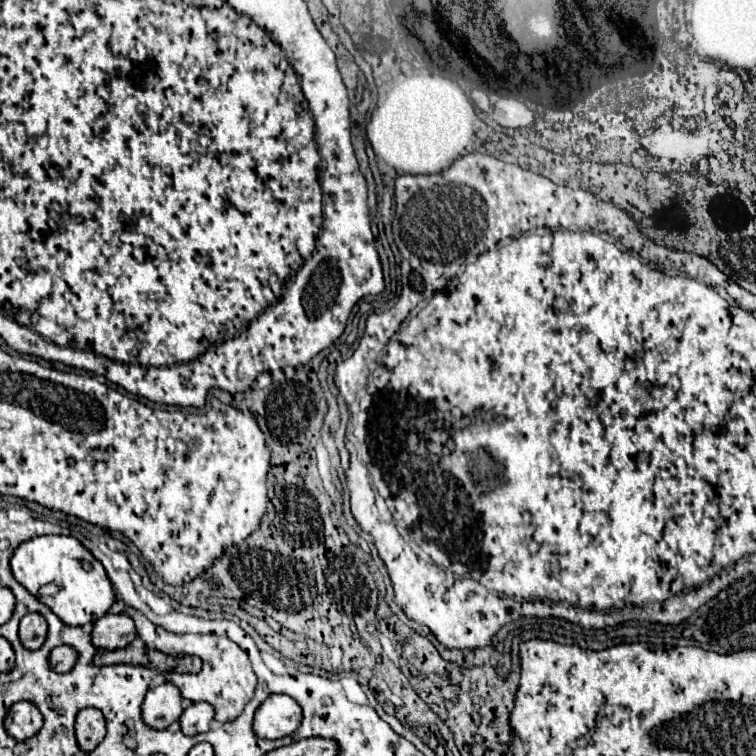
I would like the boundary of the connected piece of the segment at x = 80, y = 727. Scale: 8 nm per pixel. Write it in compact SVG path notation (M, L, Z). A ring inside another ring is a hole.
M86 707L76 715L76 739L84 751L92 751L106 735L106 719L100 709Z

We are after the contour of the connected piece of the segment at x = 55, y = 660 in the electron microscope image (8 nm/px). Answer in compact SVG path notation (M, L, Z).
M60 645L50 653L50 665L56 673L70 671L78 661L78 651L70 645Z

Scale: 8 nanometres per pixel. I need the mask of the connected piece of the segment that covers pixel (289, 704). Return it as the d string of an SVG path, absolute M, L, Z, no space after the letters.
M272 695L256 711L254 729L258 737L280 739L292 735L302 721L300 705L288 695Z

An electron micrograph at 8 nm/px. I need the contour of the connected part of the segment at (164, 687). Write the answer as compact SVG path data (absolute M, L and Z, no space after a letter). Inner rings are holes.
M170 681L156 685L148 689L146 699L142 703L142 717L144 723L154 727L154 729L164 729L170 723L178 721L184 707L182 707L182 693L176 685Z

